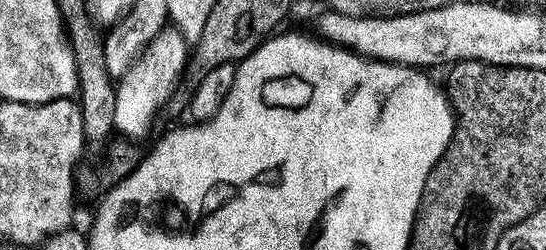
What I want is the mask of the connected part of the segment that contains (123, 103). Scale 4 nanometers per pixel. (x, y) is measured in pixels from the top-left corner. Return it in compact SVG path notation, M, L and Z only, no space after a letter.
M166 28L147 44L140 58L116 83L114 131L125 138L145 138L153 130L153 121L169 104L169 97L179 88L181 73L187 70L191 50L185 37L175 28Z

